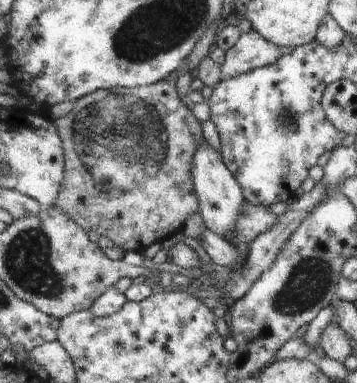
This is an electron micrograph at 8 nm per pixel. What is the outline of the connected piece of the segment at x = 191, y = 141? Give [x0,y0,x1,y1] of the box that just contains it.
[54,23,217,253]

